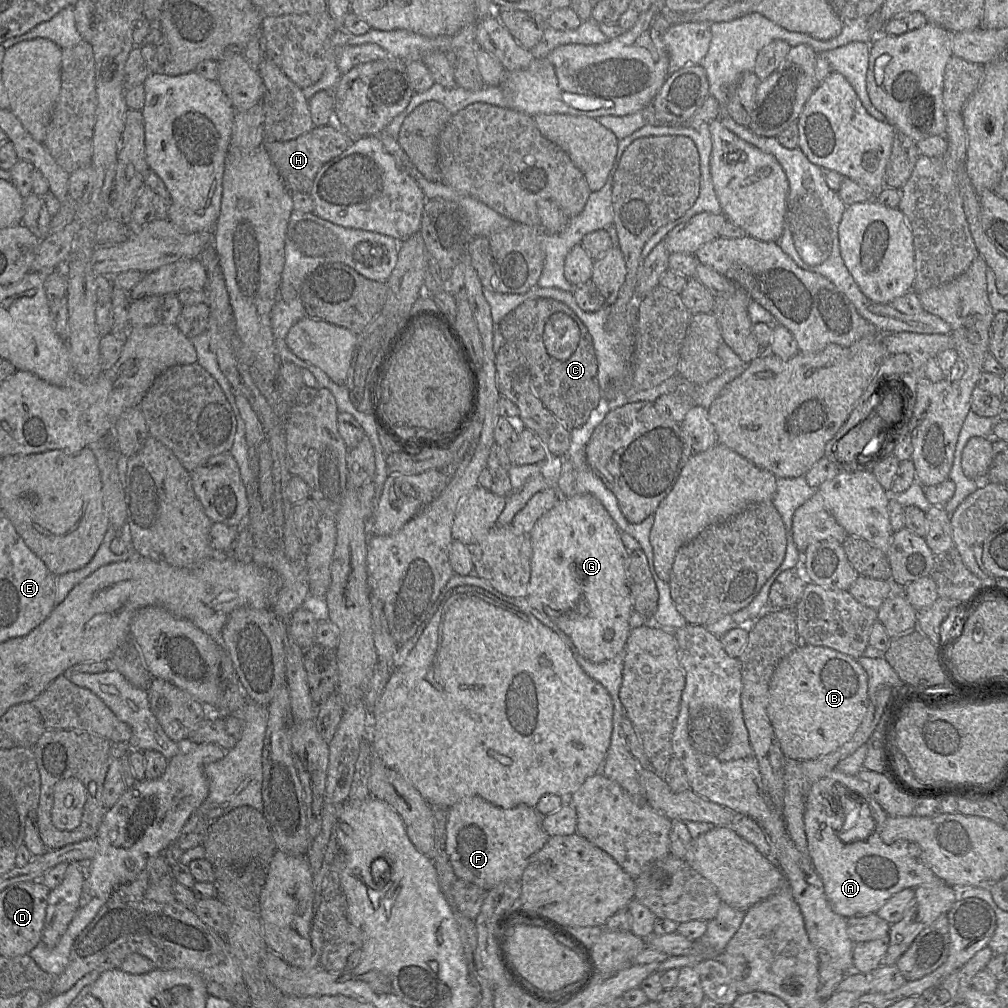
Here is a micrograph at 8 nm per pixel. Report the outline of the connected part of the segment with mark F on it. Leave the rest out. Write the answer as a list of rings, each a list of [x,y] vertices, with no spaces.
[[[479,796],[462,799],[449,808],[446,826],[445,850],[457,879],[473,883],[485,891],[507,881],[521,881],[529,859],[540,851],[551,837],[542,827],[541,816],[535,808],[517,805],[503,809],[487,802]]]

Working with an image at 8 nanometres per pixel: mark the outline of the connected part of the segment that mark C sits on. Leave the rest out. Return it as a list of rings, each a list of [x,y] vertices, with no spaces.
[[[552,298],[529,299],[499,323],[501,334],[523,355],[532,386],[543,405],[568,429],[587,422],[601,400],[592,336],[566,304]]]

